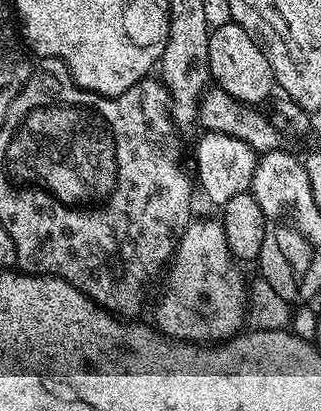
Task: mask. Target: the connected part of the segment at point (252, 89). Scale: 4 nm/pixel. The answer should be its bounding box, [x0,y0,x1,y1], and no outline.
[209,23,277,105]

